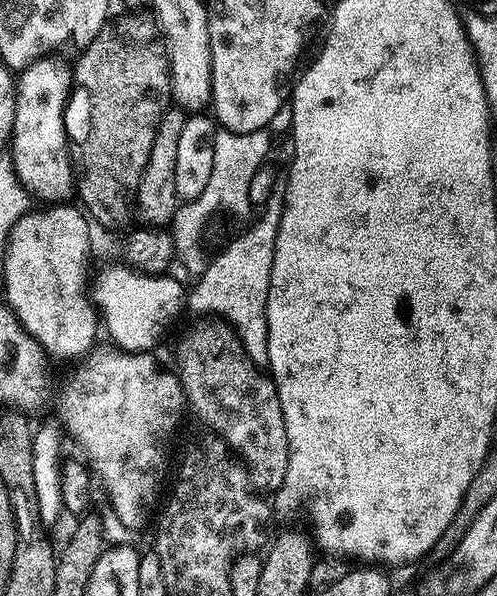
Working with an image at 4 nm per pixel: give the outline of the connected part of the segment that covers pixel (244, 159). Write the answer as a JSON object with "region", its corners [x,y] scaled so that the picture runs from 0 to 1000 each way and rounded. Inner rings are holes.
{"region":[[[441,216],[433,223],[433,272],[425,282],[425,299],[408,315],[400,331],[370,336],[348,359],[344,393],[350,404],[350,424],[358,443],[398,468],[421,448],[425,419],[412,409],[412,393],[421,388],[421,372],[435,361],[471,361],[485,367],[505,354],[501,326],[505,324],[505,297],[523,280],[535,279],[541,260],[539,218],[505,223],[473,223]]]}

